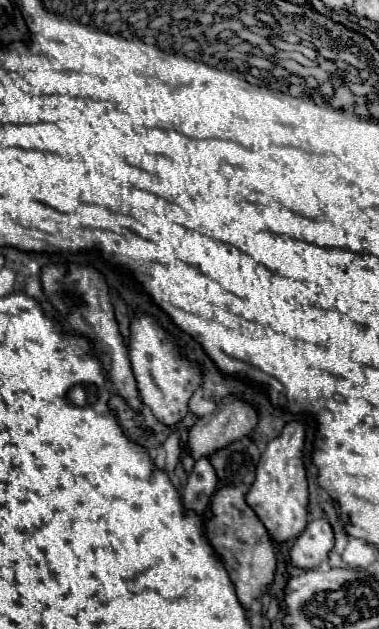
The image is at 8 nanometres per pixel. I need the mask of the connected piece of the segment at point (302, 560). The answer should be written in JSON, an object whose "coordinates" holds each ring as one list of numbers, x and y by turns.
{"coordinates":[[318,518,318,520,310,520,306,530,296,538,294,546,290,548,290,562,300,568,300,570,314,570,318,568,322,562,328,560,328,552,332,550,334,546,334,534,332,534,332,528,330,524,324,520,324,518]]}

